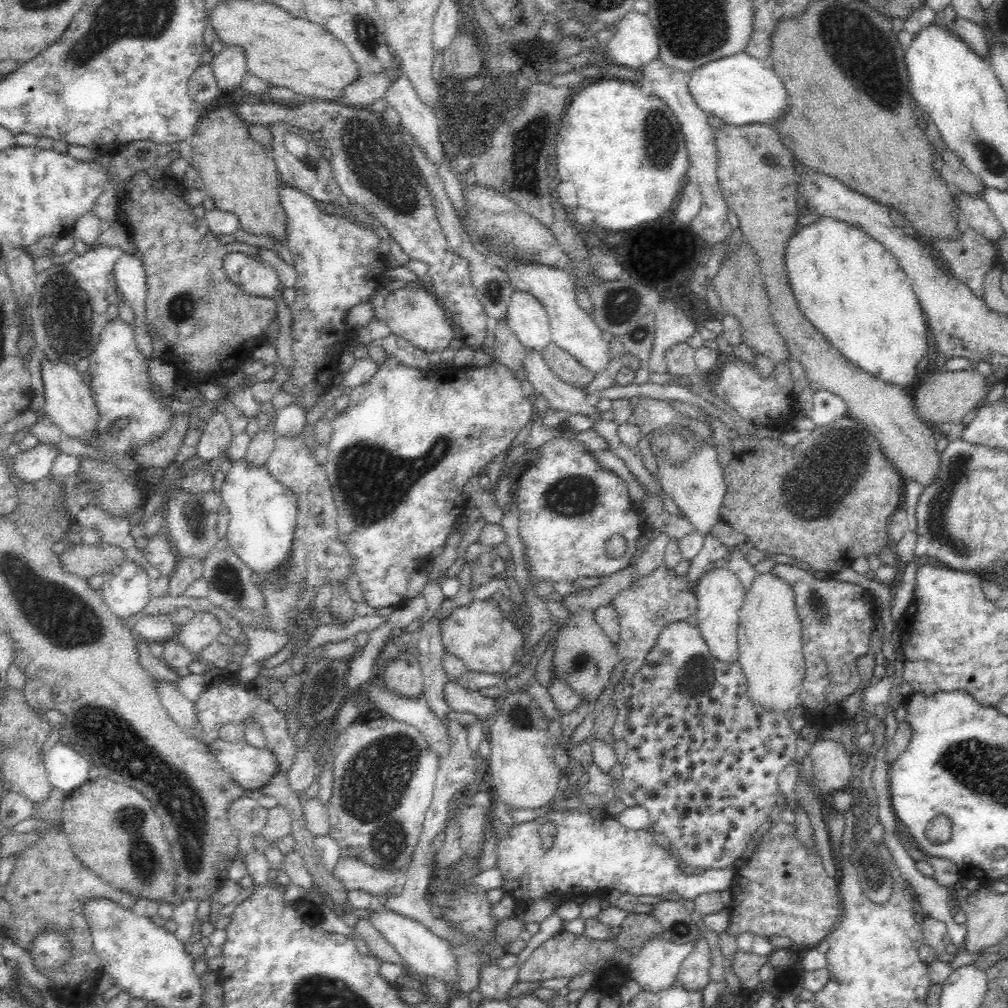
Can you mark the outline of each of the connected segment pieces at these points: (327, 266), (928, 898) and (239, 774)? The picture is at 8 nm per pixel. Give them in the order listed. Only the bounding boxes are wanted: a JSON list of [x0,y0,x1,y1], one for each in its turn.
[[279,184,388,413],[871,750,966,946],[209,738,280,792]]

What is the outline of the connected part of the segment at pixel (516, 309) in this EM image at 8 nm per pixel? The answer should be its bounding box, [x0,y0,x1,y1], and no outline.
[507,290,551,352]

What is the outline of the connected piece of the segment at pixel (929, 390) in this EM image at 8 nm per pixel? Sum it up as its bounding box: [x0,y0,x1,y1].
[911,368,994,423]

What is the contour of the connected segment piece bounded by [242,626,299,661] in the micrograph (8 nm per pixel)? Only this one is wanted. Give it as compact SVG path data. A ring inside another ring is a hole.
M242 626L242 630L246 635L246 638L248 639L248 650L246 651L246 656L251 657L255 661L261 661L263 659L267 659L270 656L273 656L275 653L280 652L280 650L299 632L298 627L297 631L294 631L294 635L290 636L289 633L287 633L287 630L280 630L280 631L274 631L263 628L258 628L257 626Z

